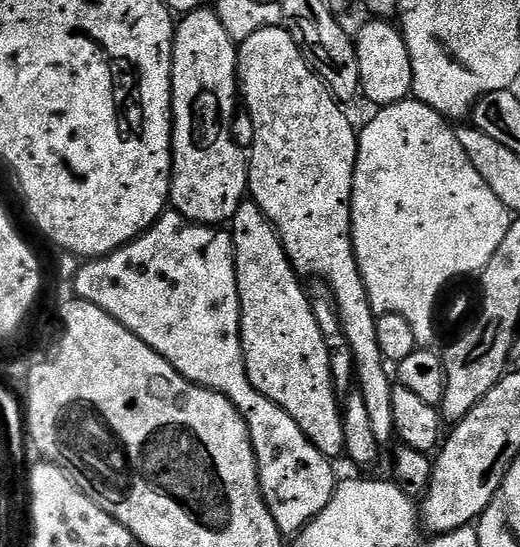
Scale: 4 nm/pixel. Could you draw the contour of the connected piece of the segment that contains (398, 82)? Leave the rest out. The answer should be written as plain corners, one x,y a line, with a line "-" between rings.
368,19
365,22
365,25
354,33
362,97
365,97
372,107
393,105
405,100
412,91
412,64
403,32
388,19

